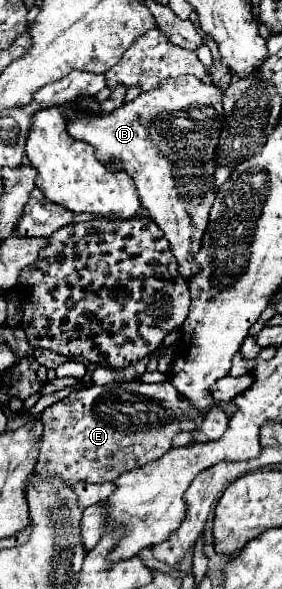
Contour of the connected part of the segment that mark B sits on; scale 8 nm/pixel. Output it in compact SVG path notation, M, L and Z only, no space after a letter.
M178 76L162 82L150 92L142 92L128 104L122 104L114 114L100 114L92 118L80 118L68 124L68 132L82 142L96 148L96 156L102 162L116 160L112 168L128 172L138 188L140 204L150 212L150 218L160 226L170 248L178 260L178 270L184 278L190 278L198 266L194 266L192 256L198 252L202 234L208 226L208 212L214 200L214 146L218 142L224 122L222 92L214 84L200 84L194 76Z

